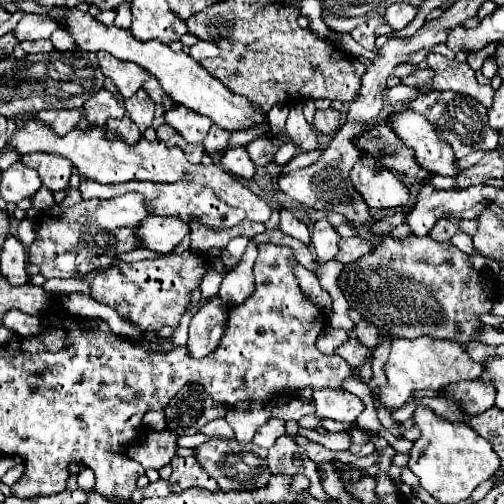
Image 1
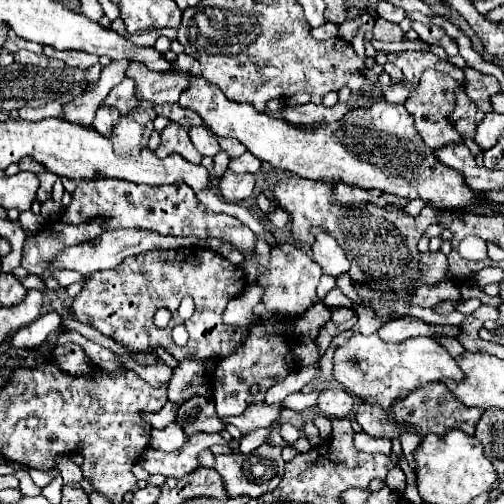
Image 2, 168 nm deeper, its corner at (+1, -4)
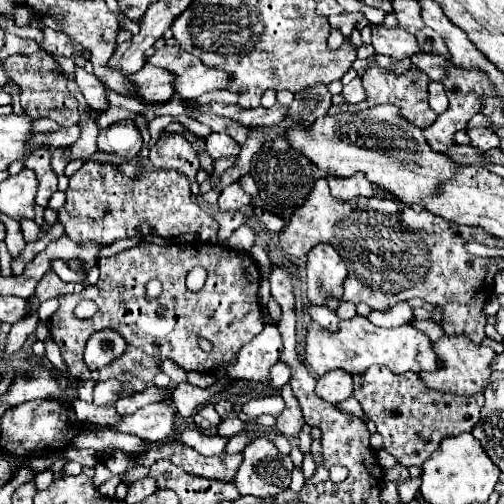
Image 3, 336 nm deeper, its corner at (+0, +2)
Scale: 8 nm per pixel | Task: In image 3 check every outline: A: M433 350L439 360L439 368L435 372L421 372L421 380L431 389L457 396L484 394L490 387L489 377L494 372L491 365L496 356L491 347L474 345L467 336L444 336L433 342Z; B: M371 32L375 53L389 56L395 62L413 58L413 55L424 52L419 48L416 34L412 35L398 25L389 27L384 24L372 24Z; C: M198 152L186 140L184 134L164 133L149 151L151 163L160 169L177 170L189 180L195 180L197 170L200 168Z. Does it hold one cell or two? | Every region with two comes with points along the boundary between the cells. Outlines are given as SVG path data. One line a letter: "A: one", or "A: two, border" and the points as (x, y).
A: one
B: one
C: one

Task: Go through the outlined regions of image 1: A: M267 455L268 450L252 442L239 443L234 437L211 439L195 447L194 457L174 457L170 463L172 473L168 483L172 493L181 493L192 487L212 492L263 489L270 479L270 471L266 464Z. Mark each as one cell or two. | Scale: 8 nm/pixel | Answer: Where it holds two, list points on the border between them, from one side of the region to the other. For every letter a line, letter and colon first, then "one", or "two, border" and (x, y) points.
A: two, border (194, 457), (197, 464), (220, 489)

